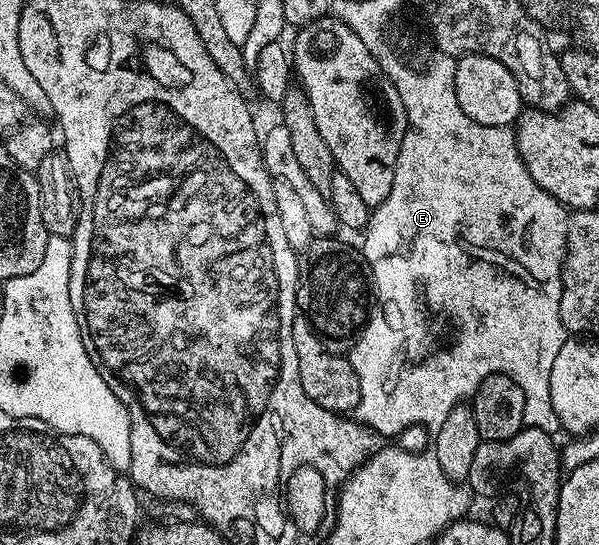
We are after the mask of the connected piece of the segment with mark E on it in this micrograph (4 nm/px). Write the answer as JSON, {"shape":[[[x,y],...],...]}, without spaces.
{"shape":[[[442,53],[434,56],[439,62],[437,67],[437,75],[433,79],[431,91],[405,91],[401,93],[401,101],[405,101],[405,113],[407,114],[407,132],[401,143],[401,153],[397,157],[397,165],[393,173],[393,189],[391,197],[386,199],[377,208],[370,212],[370,219],[365,228],[365,236],[361,250],[363,252],[363,262],[367,264],[371,286],[373,288],[373,306],[369,311],[369,318],[363,330],[360,331],[358,339],[351,345],[349,358],[353,369],[359,378],[359,388],[361,389],[361,397],[357,408],[358,422],[364,427],[370,427],[373,431],[378,431],[380,436],[387,436],[388,431],[398,433],[407,427],[408,424],[424,424],[427,425],[429,420],[435,419],[438,423],[445,421],[445,417],[449,417],[449,413],[457,405],[457,401],[467,401],[474,396],[475,390],[481,385],[481,381],[485,381],[485,377],[490,375],[508,375],[513,381],[517,381],[521,385],[521,389],[527,392],[527,418],[528,424],[539,427],[550,433],[560,430],[559,418],[557,413],[553,413],[553,401],[549,397],[549,377],[551,370],[547,367],[547,355],[557,355],[555,351],[555,305],[557,305],[557,317],[561,317],[561,293],[563,292],[563,258],[567,256],[567,225],[569,222],[568,208],[557,201],[557,197],[553,197],[549,193],[545,193],[545,189],[541,189],[541,185],[537,185],[537,181],[533,181],[533,177],[529,177],[529,169],[525,169],[525,165],[521,161],[521,153],[517,149],[517,141],[515,140],[514,130],[510,126],[506,127],[486,127],[473,121],[472,117],[467,117],[457,101],[457,94],[454,88],[454,73],[456,65],[456,56],[444,55]]]}

